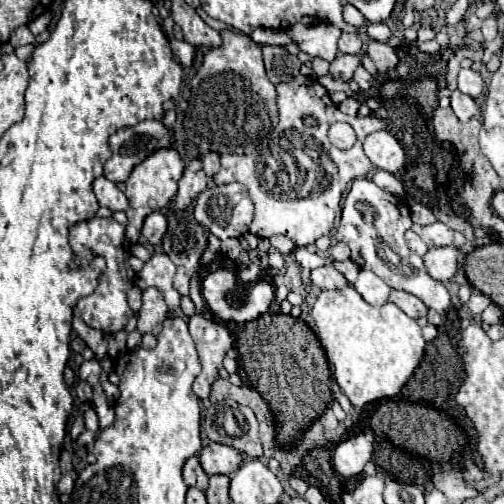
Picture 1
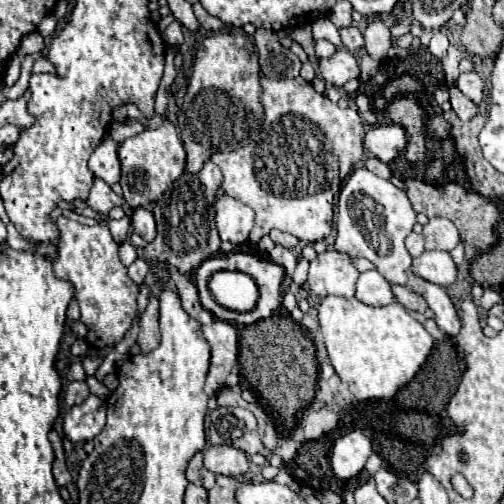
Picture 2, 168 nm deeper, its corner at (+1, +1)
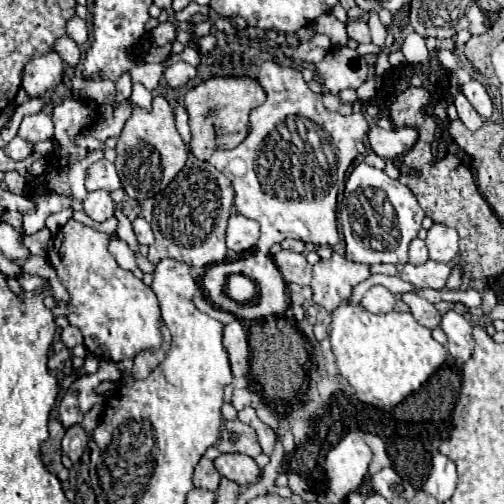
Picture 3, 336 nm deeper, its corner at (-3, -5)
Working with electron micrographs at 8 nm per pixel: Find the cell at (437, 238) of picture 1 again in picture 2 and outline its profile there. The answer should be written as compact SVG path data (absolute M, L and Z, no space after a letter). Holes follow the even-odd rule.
M442 217L430 219L424 225L422 235L426 239L426 249L428 251L434 251L434 249L452 251L460 241L460 235L458 235L454 223L450 219L442 219Z

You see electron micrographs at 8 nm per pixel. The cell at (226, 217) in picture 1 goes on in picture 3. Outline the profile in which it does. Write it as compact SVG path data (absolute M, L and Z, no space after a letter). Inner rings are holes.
M240 213L230 215L228 229L226 229L226 245L236 253L256 247L260 235L260 225L254 219L248 219Z

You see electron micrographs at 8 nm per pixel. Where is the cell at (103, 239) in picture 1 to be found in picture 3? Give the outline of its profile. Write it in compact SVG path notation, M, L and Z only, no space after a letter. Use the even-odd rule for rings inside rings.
M70 219L54 235L48 261L70 293L72 313L68 321L82 331L86 349L98 359L118 363L128 357L132 359L144 349L158 349L162 343L158 329L162 319L154 291L116 263L114 255L108 251L108 243L110 235Z

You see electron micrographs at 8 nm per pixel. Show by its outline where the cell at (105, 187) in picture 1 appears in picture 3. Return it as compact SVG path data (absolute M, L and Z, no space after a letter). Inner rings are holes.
M92 191L88 193L88 199L84 201L84 211L94 221L106 221L114 215L116 203L108 191Z

